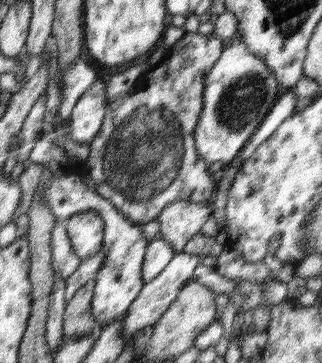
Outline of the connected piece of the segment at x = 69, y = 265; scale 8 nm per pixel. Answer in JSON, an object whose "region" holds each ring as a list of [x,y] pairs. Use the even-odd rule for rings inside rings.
{"region":[[[58,218],[50,236],[52,242],[51,265],[64,279],[70,277],[78,269],[81,259],[74,253],[70,239],[66,234],[66,220]]]}

